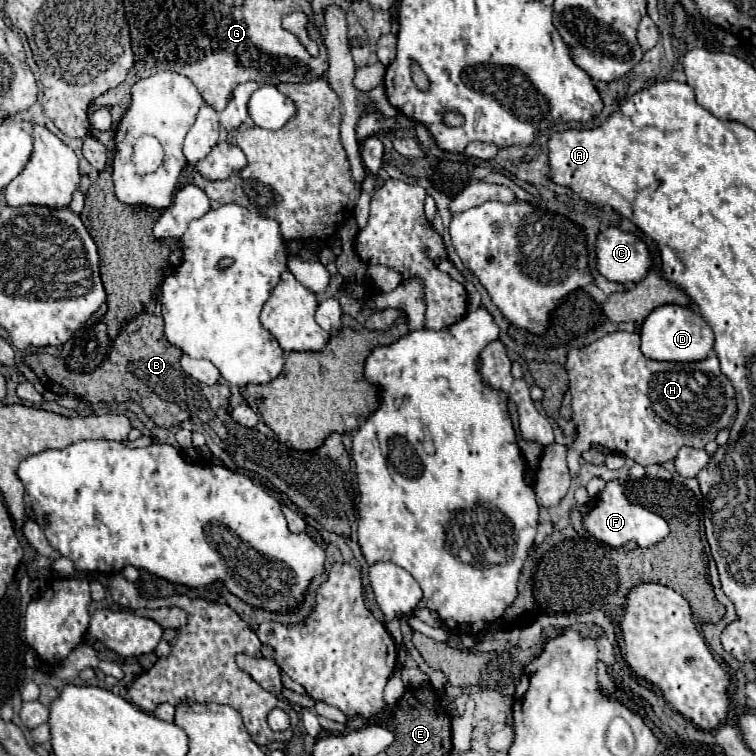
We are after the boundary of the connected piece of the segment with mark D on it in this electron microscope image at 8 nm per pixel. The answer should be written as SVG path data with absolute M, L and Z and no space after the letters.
M662 305L654 309L642 325L642 353L654 361L702 361L710 355L714 347L714 333L700 313L690 307L680 305Z

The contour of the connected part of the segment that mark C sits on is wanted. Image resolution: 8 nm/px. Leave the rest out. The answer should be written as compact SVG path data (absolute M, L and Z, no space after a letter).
M608 227L598 235L596 255L598 271L606 279L620 283L642 281L652 265L652 253L646 243L618 227Z

